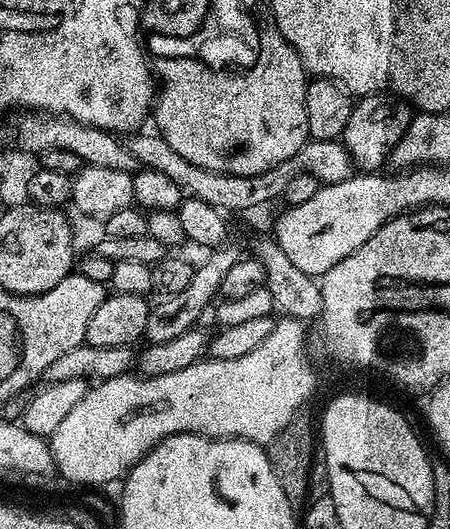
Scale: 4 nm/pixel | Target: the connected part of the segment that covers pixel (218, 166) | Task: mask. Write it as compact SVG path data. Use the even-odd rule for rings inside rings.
M267 25L267 37L263 37L263 61L259 61L259 69L255 69L255 73L247 73L247 77L215 77L215 73L207 73L207 69L189 73L189 67L167 67L167 60L164 57L154 62L153 73L161 82L161 88L158 90L153 106L154 128L163 136L165 143L169 143L169 147L173 147L177 155L181 155L181 159L189 159L189 163L197 163L197 167L205 167L209 171L217 171L225 175L261 175L261 171L269 171L269 167L277 167L277 163L285 163L285 159L297 155L297 151L301 151L301 147L309 139L305 123L305 91L309 74L303 68L297 51L275 25ZM185 75L191 77L189 79L191 83L185 81Z

